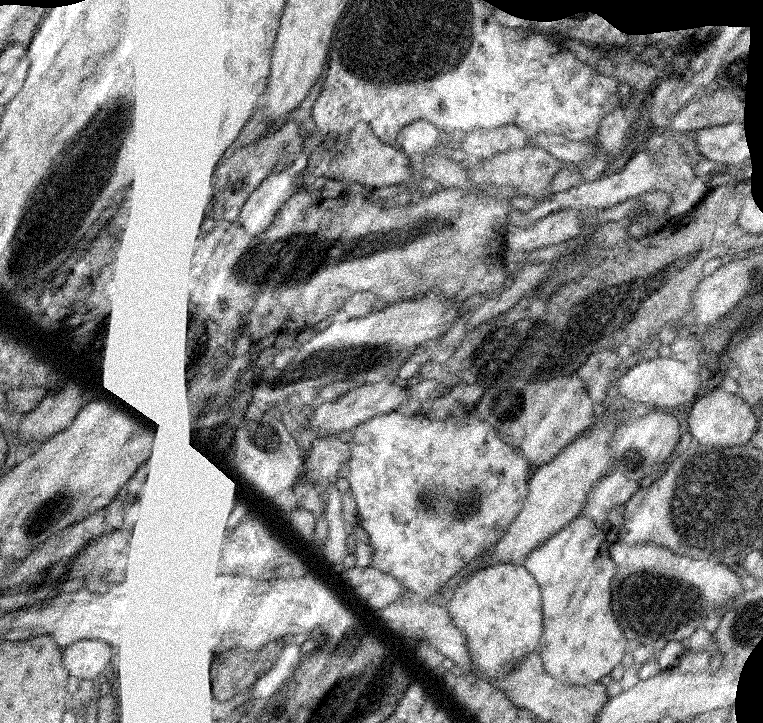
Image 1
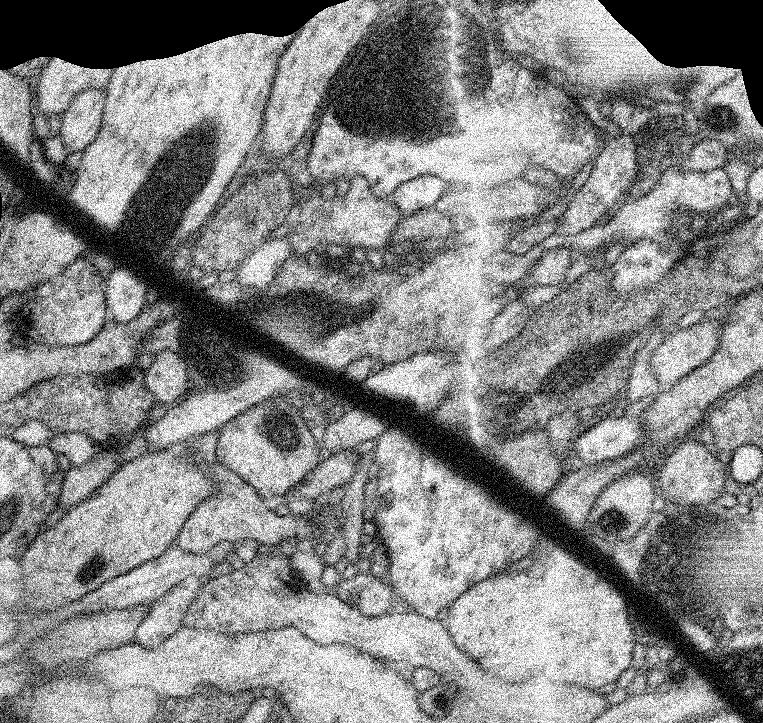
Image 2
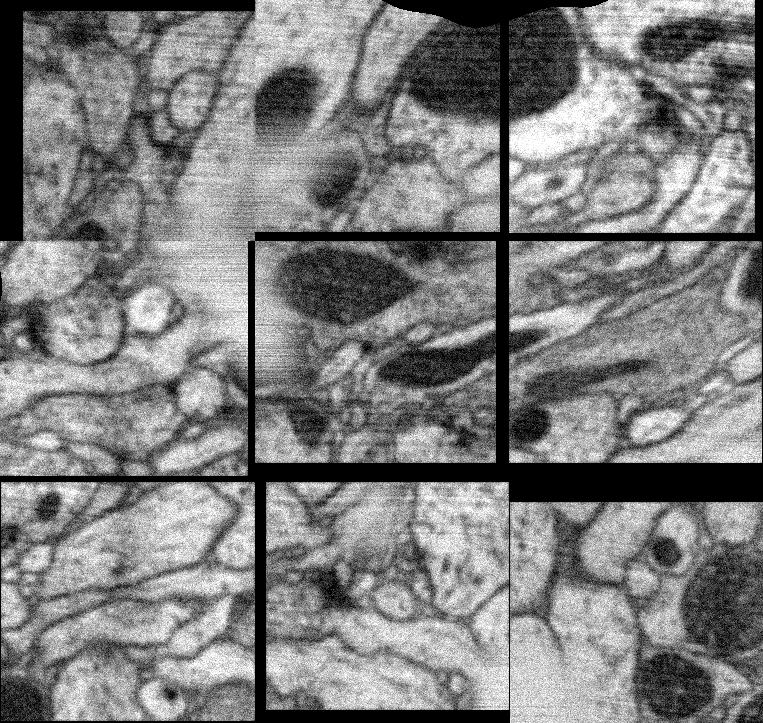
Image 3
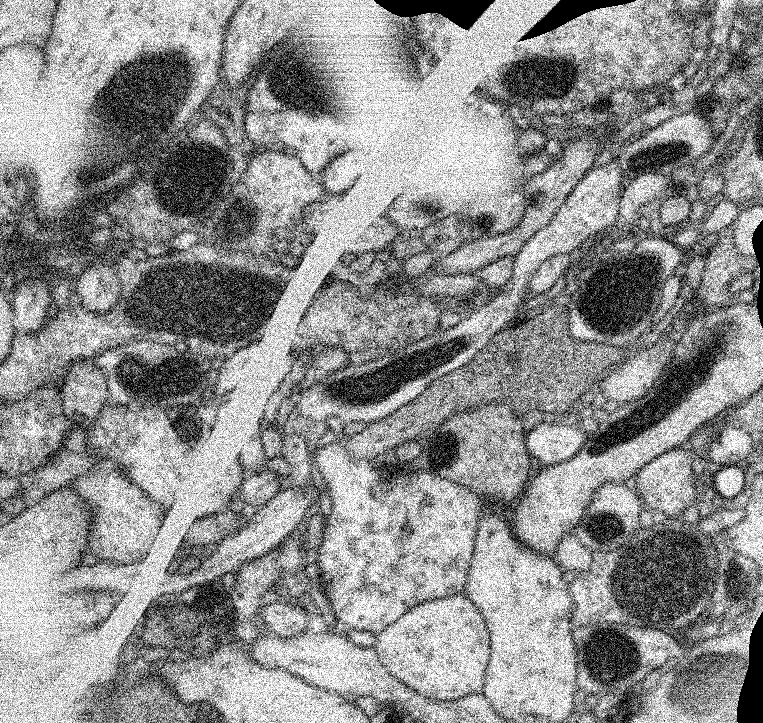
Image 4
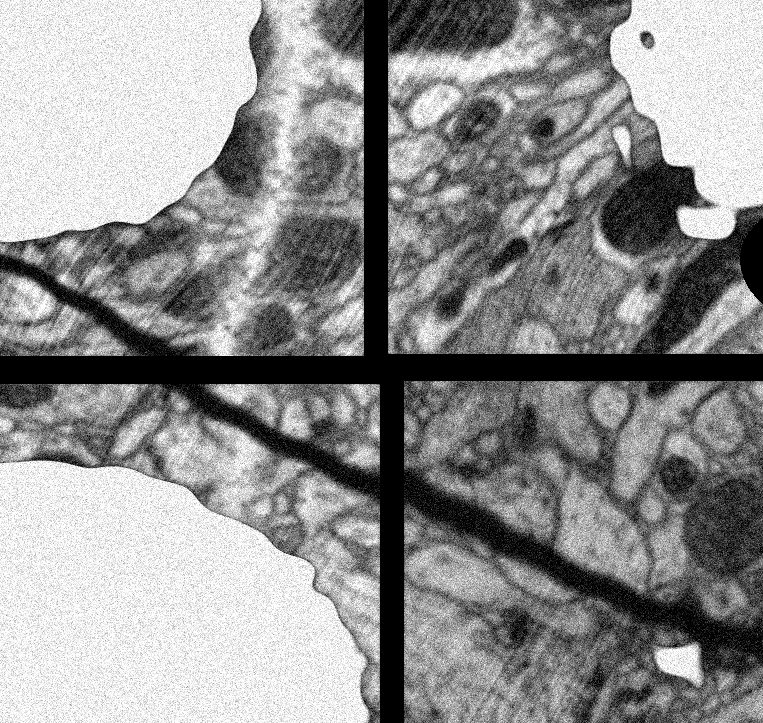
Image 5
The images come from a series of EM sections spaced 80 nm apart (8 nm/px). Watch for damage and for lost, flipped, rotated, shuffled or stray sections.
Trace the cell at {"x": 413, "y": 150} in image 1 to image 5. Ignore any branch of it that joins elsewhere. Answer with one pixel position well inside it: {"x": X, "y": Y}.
{"x": 435, "y": 104}

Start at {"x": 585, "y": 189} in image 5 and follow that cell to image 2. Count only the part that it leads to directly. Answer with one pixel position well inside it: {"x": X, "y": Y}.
{"x": 554, "y": 267}

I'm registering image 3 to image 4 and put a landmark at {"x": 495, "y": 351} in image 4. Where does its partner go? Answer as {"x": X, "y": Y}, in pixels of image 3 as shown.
{"x": 616, "y": 330}

